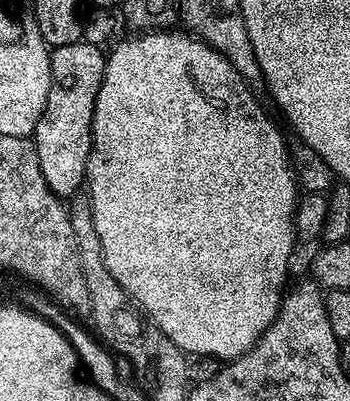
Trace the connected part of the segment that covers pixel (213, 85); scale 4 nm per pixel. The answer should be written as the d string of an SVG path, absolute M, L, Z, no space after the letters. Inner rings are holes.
M173 28L141 32L136 35L138 38L129 38L121 43L118 41L108 51L103 84L99 88L93 113L93 143L85 169L87 197L107 272L119 280L130 299L147 315L148 321L160 328L186 356L193 357L194 354L197 358L232 360L246 354L264 336L281 307L281 299L290 281L289 261L293 258L295 243L293 217L299 187L293 172L290 147L287 142L285 146L280 128L253 95L249 87L252 85L235 69L231 60L215 48L188 32L177 32Z

